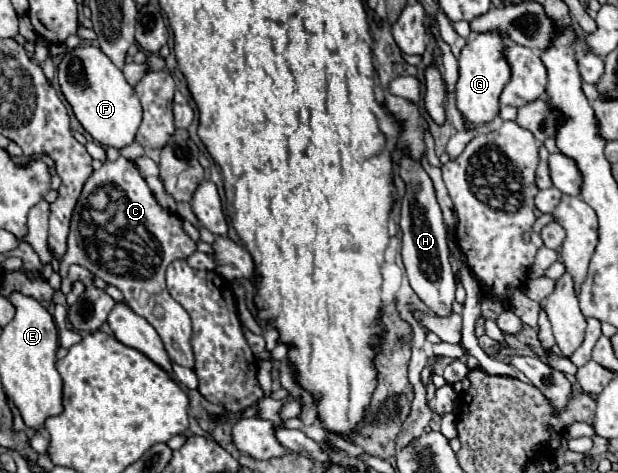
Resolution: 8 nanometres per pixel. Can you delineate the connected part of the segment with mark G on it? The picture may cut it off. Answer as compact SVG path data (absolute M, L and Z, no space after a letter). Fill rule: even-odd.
M479 33L461 49L455 101L457 101L457 109L465 119L467 129L489 125L499 115L499 95L511 77L509 65L503 57L503 45L505 43L497 33Z

